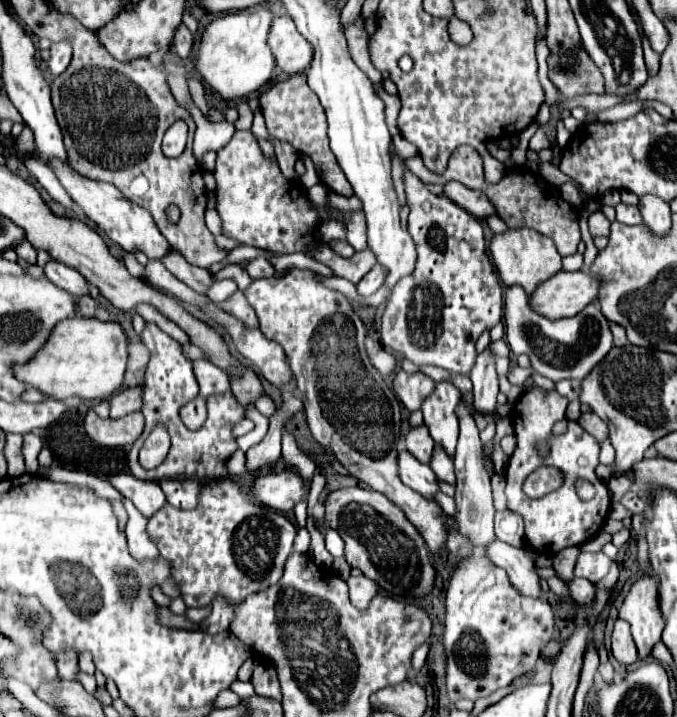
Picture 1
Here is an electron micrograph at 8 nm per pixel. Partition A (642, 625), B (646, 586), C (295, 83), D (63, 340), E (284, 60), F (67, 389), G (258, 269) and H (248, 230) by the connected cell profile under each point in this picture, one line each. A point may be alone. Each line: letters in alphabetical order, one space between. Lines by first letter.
A B
C
D F
E
G
H

